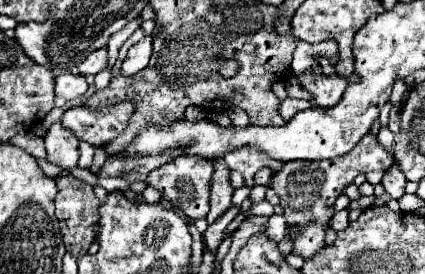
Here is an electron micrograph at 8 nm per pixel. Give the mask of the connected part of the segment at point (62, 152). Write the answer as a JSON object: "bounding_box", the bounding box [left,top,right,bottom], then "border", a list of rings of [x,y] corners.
{"bounding_box":[44,122,78,168],"border":[[[54,122],[48,128],[48,134],[44,138],[48,160],[62,168],[74,168],[78,162],[78,138],[72,130],[64,128],[62,122]]]}

